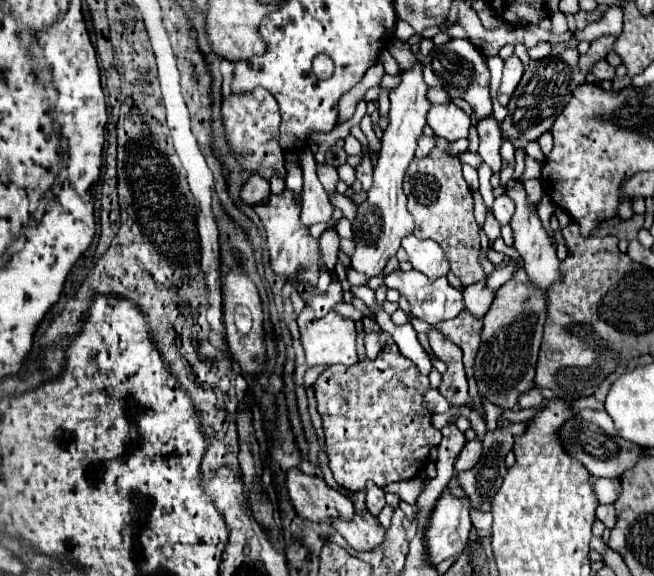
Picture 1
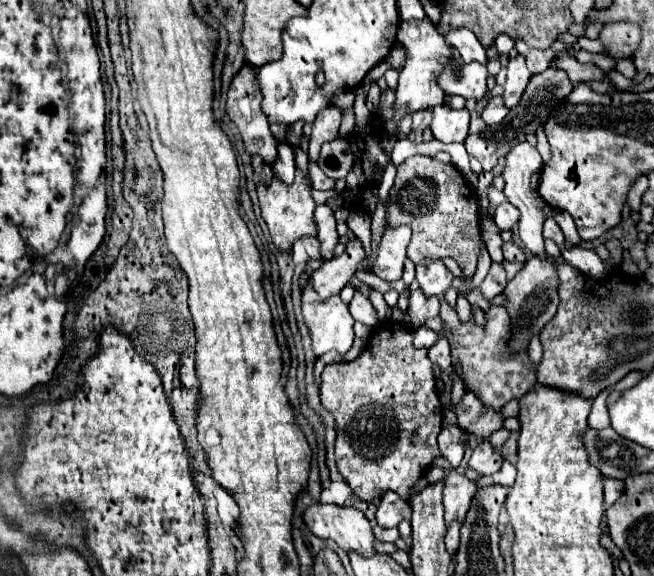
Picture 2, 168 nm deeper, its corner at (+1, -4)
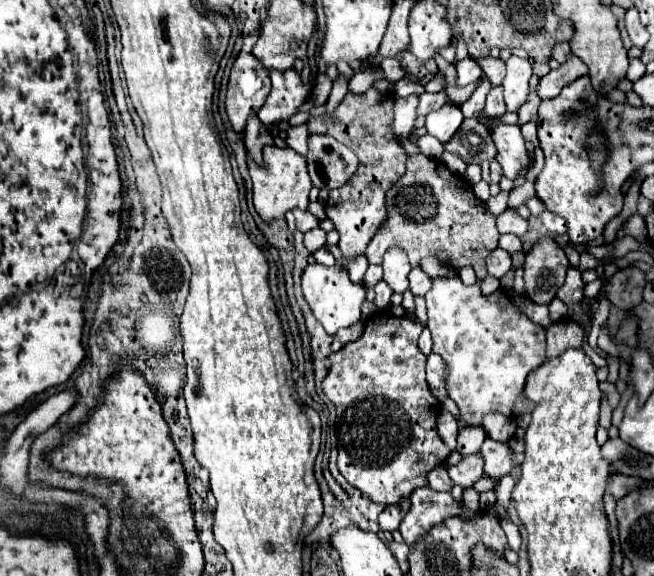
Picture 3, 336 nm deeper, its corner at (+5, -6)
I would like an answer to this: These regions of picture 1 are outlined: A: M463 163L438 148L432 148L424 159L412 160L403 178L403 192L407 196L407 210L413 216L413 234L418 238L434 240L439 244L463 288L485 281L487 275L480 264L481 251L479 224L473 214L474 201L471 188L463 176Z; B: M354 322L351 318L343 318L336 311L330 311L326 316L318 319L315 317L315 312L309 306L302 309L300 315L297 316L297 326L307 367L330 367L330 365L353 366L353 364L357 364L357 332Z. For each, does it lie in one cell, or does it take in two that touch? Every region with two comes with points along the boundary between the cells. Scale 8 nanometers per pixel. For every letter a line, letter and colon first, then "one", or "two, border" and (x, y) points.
A: one
B: one

